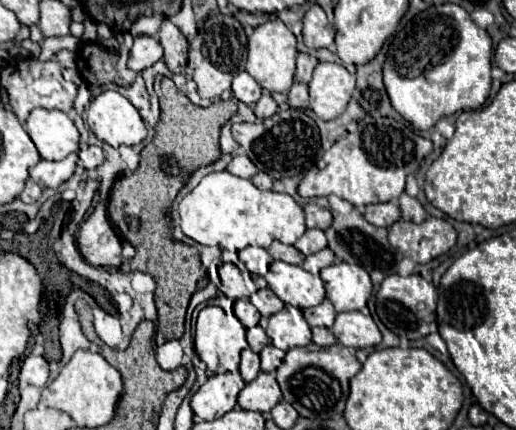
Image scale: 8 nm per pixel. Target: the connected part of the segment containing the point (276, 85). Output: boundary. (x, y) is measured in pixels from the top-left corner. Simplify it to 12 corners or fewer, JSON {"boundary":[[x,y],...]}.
{"boundary":[[281,19],[247,43],[247,73],[269,93],[293,83],[297,39]]}

